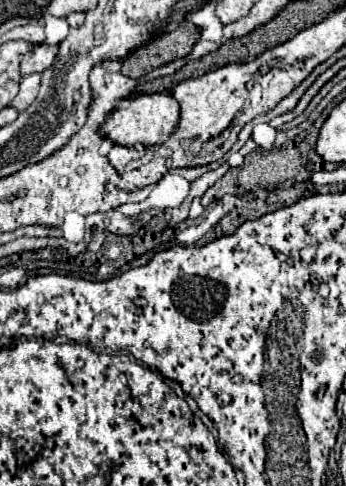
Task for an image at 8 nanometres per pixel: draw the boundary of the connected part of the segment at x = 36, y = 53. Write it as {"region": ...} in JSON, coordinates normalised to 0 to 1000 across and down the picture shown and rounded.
{"region":[[[104,91],[69,119],[58,132],[58,144],[69,156],[98,152],[98,148],[127,148],[139,136],[150,136],[150,128],[162,123],[168,111],[168,95],[145,95],[145,91]]]}

